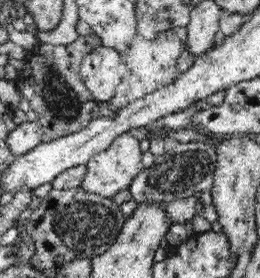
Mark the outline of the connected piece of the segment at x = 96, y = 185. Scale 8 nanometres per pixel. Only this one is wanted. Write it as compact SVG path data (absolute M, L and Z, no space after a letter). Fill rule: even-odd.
M119 134L107 150L89 159L81 188L105 198L127 190L133 178L144 170L141 155L140 140L135 135Z

